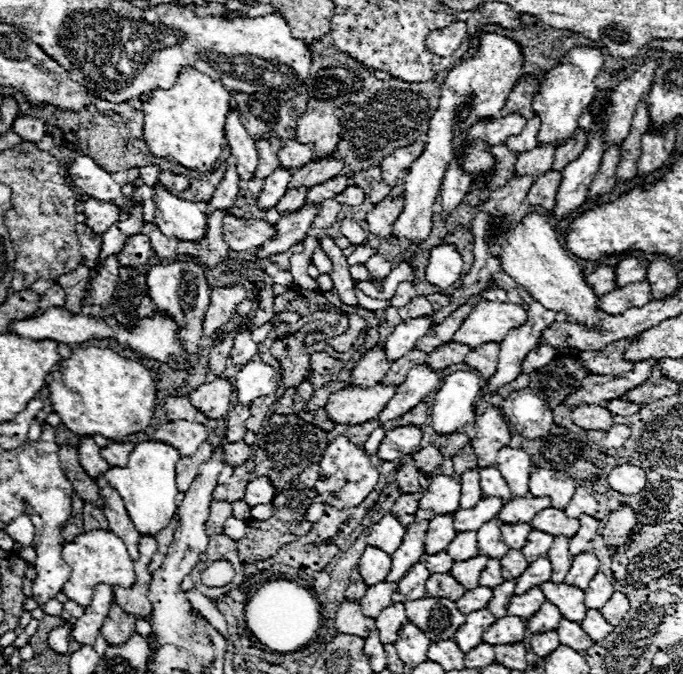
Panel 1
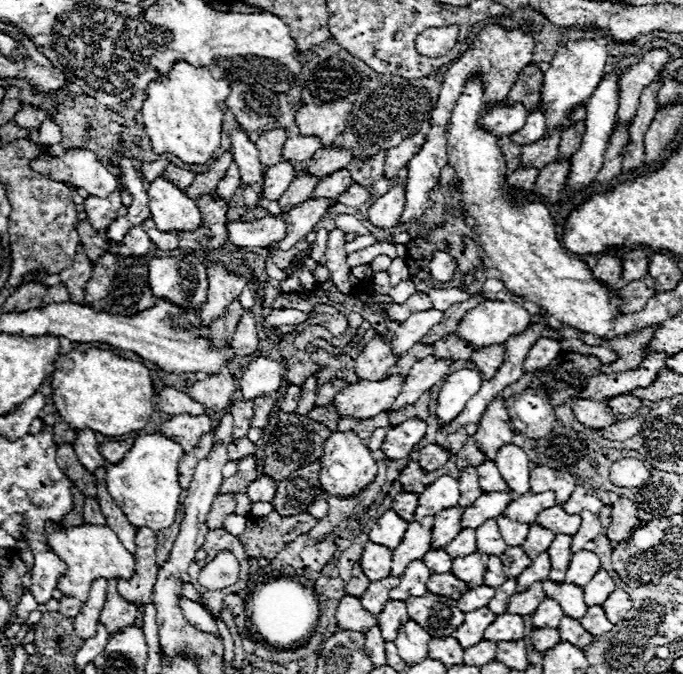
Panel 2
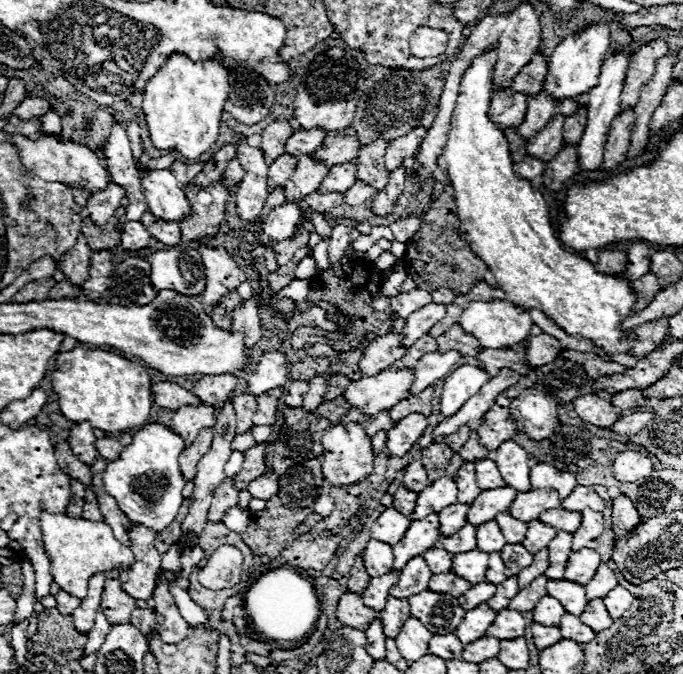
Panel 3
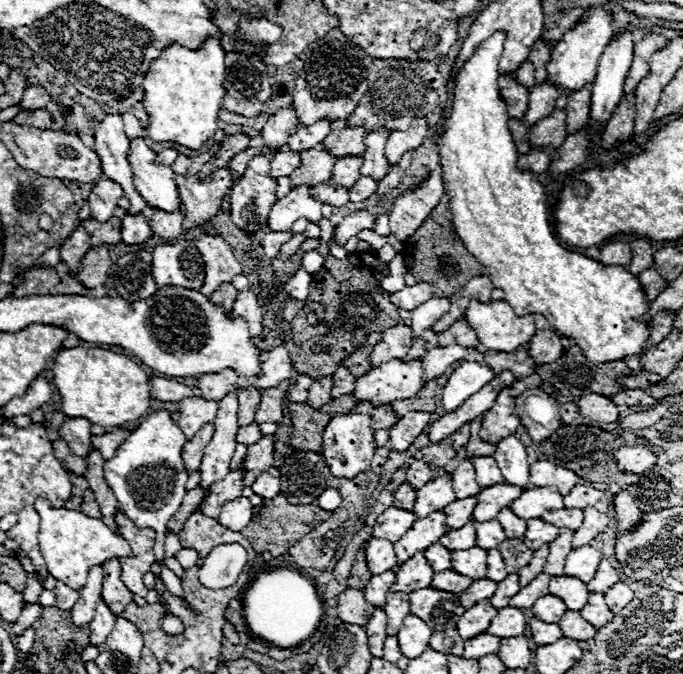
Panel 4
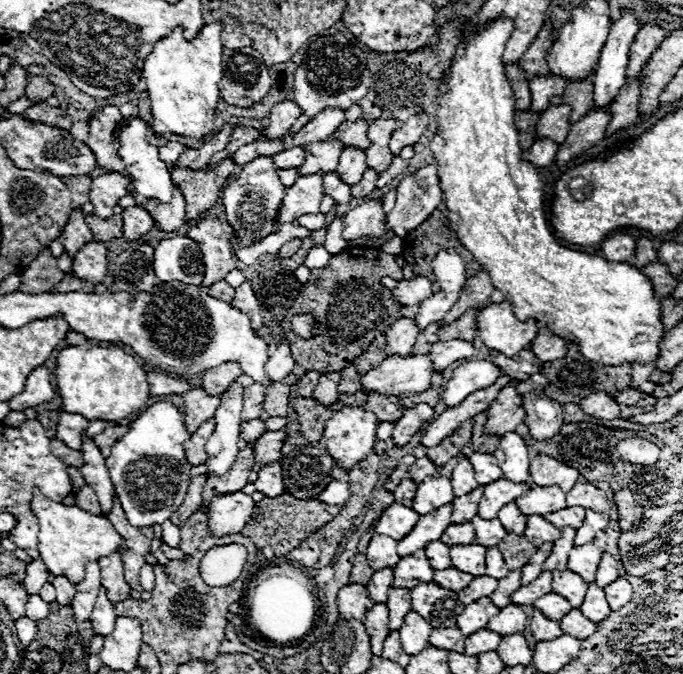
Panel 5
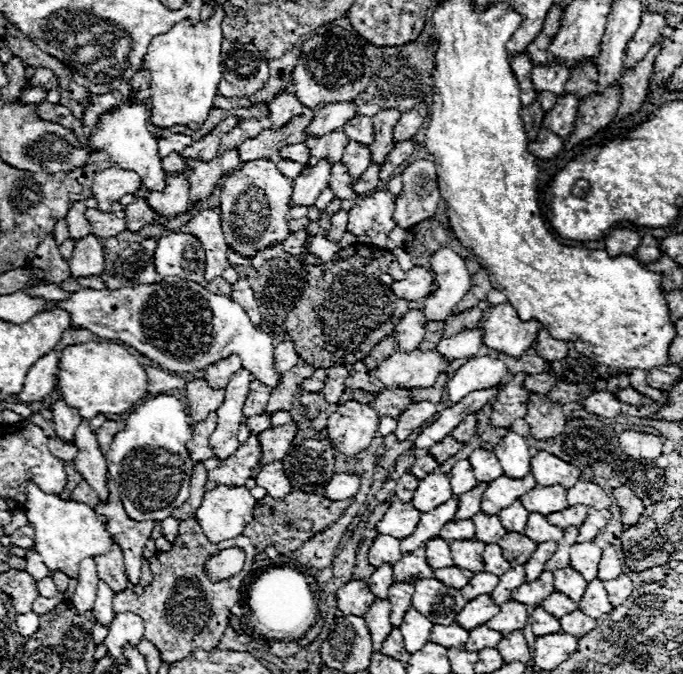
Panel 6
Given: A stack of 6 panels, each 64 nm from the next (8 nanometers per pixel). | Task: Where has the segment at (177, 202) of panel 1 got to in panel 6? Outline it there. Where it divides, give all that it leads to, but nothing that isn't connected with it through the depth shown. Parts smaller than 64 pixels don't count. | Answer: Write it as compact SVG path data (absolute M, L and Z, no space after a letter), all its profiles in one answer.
M128 100L124 106L112 108L98 118L96 128L86 140L86 148L90 154L104 152L110 162L118 164L124 170L140 172L140 176L144 176L146 188L164 188L164 170L160 166L156 138L148 130L148 118L150 118L150 112L146 112L146 106L142 100Z

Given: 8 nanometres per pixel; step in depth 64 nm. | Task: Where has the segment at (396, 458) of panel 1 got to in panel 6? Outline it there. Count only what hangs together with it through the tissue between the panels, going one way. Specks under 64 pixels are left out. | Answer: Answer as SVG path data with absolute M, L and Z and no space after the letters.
M414 402L414 404L410 404L398 418L398 426L394 430L396 438L406 440L412 434L412 430L422 426L434 414L436 414L436 404L432 404L432 402Z

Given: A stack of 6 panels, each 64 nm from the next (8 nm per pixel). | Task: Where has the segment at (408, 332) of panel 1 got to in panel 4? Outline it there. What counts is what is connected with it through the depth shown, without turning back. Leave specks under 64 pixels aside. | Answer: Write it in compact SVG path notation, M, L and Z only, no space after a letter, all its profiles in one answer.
M434 296L434 298L426 300L424 304L420 304L420 306L412 312L412 322L410 322L414 338L420 336L420 332L432 328L432 326L436 324L436 320L442 318L448 310L450 310L450 298Z

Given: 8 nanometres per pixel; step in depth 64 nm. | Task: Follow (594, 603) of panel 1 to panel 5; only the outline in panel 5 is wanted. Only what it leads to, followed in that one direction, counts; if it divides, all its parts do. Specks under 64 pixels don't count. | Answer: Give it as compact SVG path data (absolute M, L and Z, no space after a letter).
M604 552L602 554L602 560L598 564L598 576L596 576L596 584L600 584L602 588L606 584L610 584L612 580L616 580L620 576L620 570L618 570L618 560L614 560L612 554Z

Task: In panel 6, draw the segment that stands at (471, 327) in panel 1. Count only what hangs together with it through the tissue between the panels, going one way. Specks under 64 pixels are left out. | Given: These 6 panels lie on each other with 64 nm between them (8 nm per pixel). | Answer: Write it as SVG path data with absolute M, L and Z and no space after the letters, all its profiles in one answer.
M504 302L492 306L490 314L484 318L484 344L490 350L518 358L536 344L540 328L542 324L538 320L520 320L514 306Z

